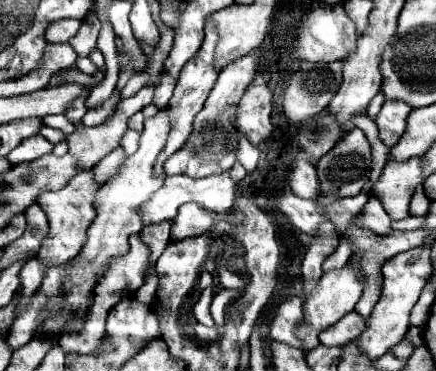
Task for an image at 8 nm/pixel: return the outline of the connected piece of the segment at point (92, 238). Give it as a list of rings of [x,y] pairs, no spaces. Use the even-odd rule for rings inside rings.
[[[167,111],[157,113],[151,119],[145,119],[145,129],[139,139],[139,149],[123,161],[119,171],[97,191],[95,197],[95,213],[97,217],[93,219],[89,227],[89,239],[85,241],[81,253],[71,261],[71,267],[65,271],[65,281],[63,281],[63,291],[65,291],[65,301],[59,305],[47,303],[49,319],[55,315],[63,315],[63,323],[59,327],[47,327],[45,321],[35,325],[33,337],[35,339],[51,339],[57,345],[57,339],[65,333],[77,333],[83,327],[83,319],[93,303],[93,289],[97,285],[97,279],[103,275],[103,271],[109,267],[109,263],[115,257],[121,257],[129,251],[129,235],[135,235],[143,229],[139,223],[137,207],[147,201],[161,185],[165,177],[153,179],[153,163],[157,155],[163,149],[163,143],[167,139],[167,127],[169,127],[169,115]]]

